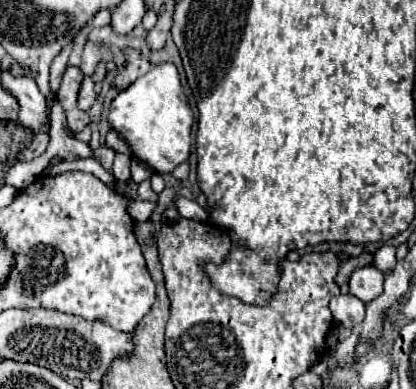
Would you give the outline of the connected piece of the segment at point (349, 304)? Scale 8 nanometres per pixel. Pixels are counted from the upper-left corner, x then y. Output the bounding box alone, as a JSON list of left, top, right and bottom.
[330,294,364,328]

